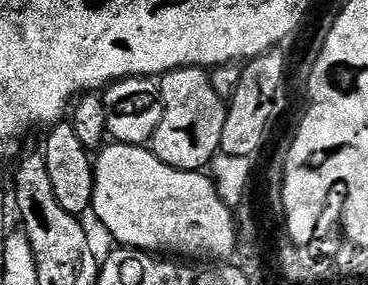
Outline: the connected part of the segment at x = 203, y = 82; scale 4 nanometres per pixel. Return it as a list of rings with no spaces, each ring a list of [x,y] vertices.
[[[176,68],[160,77],[159,83],[165,109],[163,122],[159,122],[159,130],[155,130],[151,141],[152,152],[167,166],[184,172],[208,169],[221,152],[223,122],[227,122],[229,113],[227,101],[215,94],[215,86],[204,68]]]

